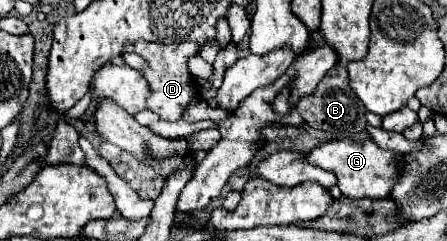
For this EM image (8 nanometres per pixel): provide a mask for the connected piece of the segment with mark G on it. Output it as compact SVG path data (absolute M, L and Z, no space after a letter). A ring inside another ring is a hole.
M333 139L325 141L317 147L313 147L307 155L305 161L309 165L317 165L321 169L327 169L335 173L337 177L337 187L341 189L343 197L349 199L383 199L389 195L391 185L397 183L399 169L401 169L401 157L391 151L379 149L371 139L363 141L353 141L353 139Z

